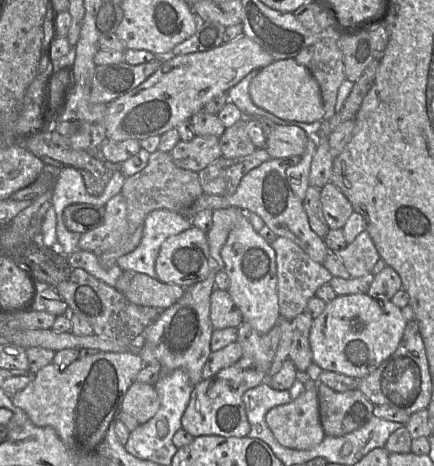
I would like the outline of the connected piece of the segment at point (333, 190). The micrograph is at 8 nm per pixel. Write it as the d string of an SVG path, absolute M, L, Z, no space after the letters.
M331 181L321 189L323 215L330 229L343 229L354 208L348 198Z

